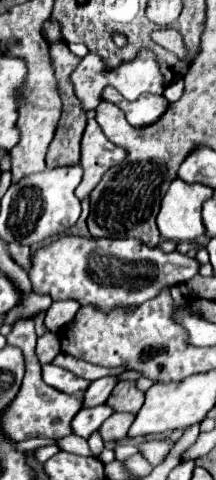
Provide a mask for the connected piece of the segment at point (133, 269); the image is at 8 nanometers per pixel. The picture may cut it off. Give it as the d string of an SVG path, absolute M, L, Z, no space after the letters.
M64 236L32 256L30 282L38 294L50 294L52 300L76 298L82 306L94 304L100 310L116 306L138 306L158 294L164 286L190 280L200 270L200 262L180 252L162 252L148 248L136 238L80 238Z

